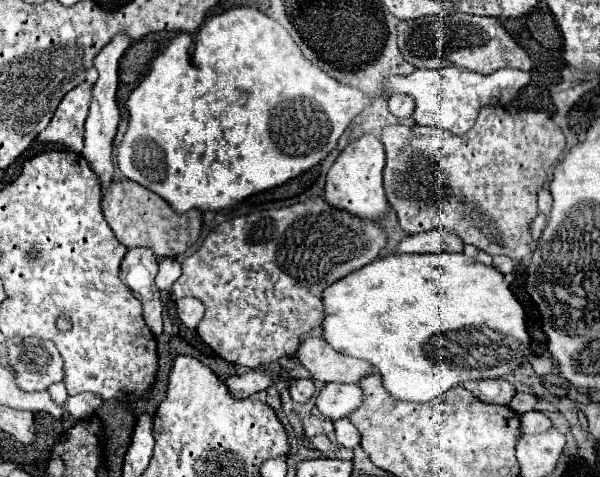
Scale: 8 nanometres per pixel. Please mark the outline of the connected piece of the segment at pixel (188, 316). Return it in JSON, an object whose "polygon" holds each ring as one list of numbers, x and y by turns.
{"polygon":[[182,298,176,300,176,310,178,310,178,318,184,322,186,328,196,328,204,318,206,306,198,298]]}

